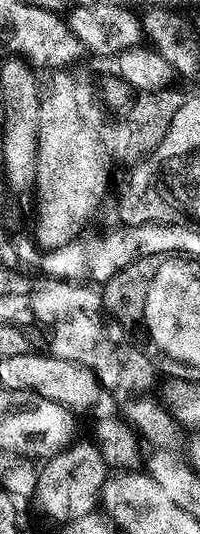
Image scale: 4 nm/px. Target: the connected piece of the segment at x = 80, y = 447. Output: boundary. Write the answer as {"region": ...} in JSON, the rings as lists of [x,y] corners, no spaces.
{"region":[[[77,440],[40,467],[36,475],[33,502],[36,502],[38,508],[49,516],[72,518],[90,514],[96,509],[108,476],[109,467],[98,445],[91,440],[88,442]]]}

